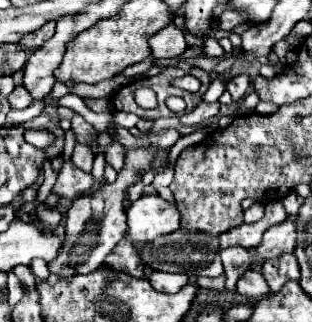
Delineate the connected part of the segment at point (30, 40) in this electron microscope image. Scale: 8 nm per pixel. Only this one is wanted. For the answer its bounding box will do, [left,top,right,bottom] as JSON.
[19,21,55,49]

